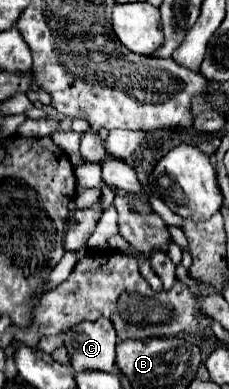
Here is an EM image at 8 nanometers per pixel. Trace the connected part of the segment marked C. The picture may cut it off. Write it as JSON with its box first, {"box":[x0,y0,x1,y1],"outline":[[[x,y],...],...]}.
{"box":[65,318,117,372],"outline":[[[107,318],[95,322],[81,322],[65,332],[65,348],[75,372],[101,370],[111,372],[115,368],[117,334]]]}

